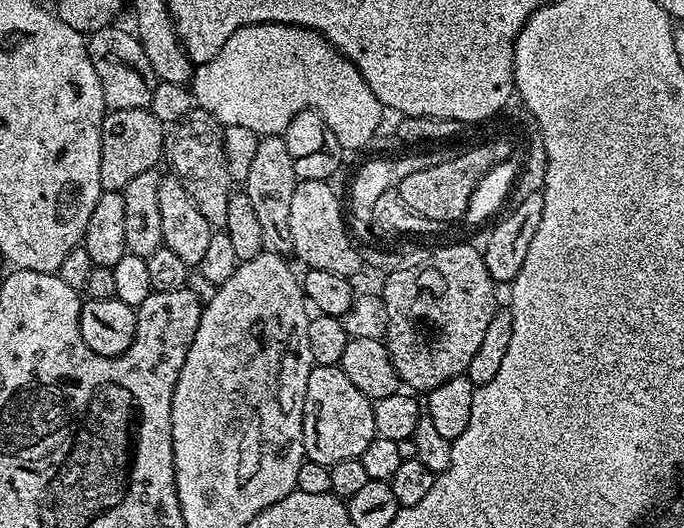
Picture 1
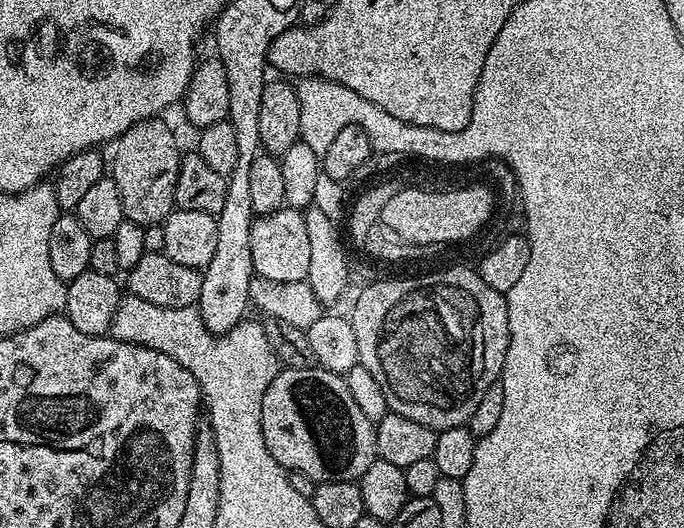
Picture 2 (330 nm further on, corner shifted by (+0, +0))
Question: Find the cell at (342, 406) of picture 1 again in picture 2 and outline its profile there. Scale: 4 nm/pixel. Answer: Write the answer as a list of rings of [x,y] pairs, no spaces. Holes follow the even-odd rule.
[[[319,366],[281,367],[262,398],[262,438],[266,442],[266,450],[274,454],[276,461],[285,470],[306,474],[306,478],[316,481],[317,484],[343,480],[359,481],[360,476],[366,474],[369,466],[378,459],[374,421],[362,414],[350,390],[346,390],[343,375]]]

